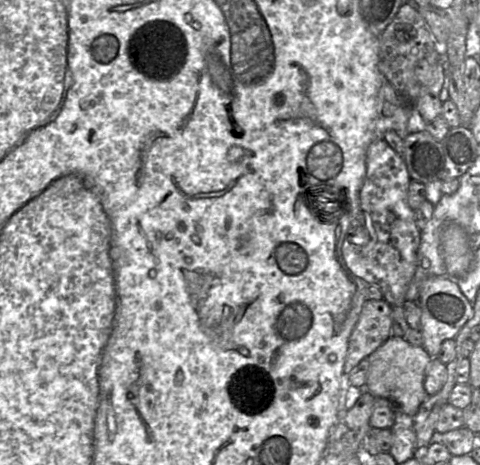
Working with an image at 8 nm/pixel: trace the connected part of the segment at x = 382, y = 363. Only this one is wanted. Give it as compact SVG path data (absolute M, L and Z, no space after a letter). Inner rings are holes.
M390 336L368 356L369 369L365 390L376 398L390 401L396 409L408 417L414 417L428 394L424 380L432 357L422 346L414 346L402 337Z

